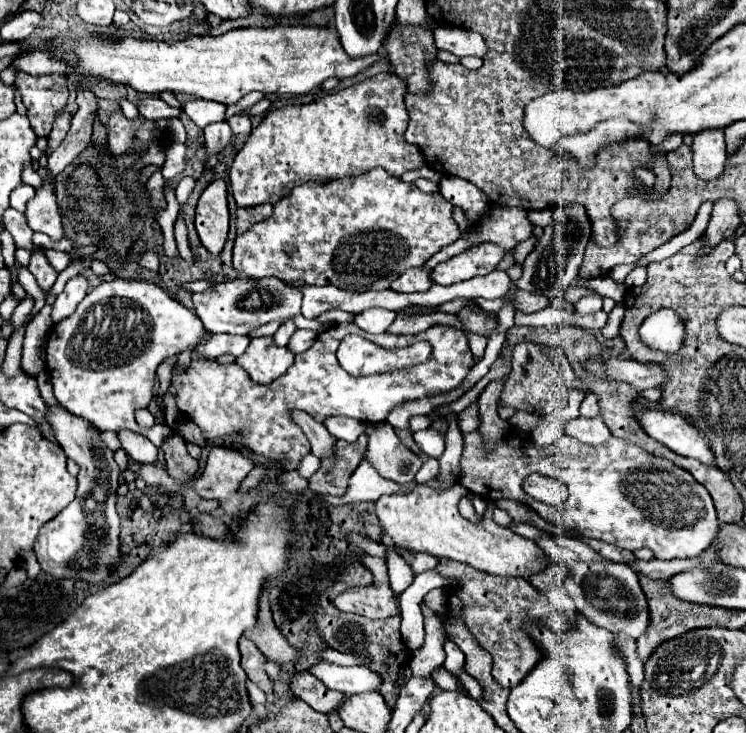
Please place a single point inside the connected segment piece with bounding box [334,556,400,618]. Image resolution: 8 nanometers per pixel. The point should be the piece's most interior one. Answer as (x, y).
(377, 601)

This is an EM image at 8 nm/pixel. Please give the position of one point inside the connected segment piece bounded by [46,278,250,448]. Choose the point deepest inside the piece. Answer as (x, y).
(103, 375)

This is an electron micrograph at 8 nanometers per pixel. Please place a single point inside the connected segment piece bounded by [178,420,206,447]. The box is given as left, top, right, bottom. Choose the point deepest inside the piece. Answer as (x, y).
(190, 431)

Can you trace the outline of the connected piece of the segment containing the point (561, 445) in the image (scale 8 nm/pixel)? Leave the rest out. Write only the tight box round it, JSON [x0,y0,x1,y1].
[460,432,718,560]

